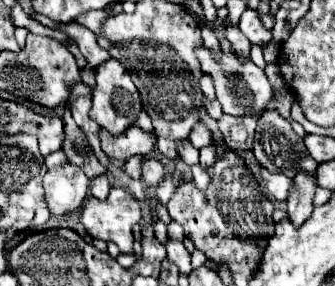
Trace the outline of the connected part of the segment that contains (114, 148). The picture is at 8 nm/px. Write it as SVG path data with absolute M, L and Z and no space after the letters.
M138 126L128 128L128 132L120 136L112 136L110 132L100 130L100 146L108 158L128 160L132 156L148 156L156 146L156 134L146 132Z

